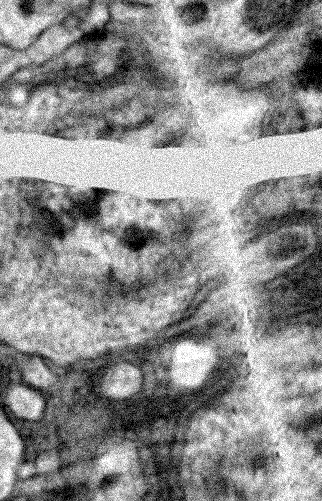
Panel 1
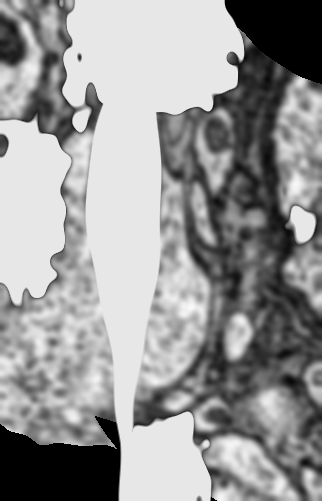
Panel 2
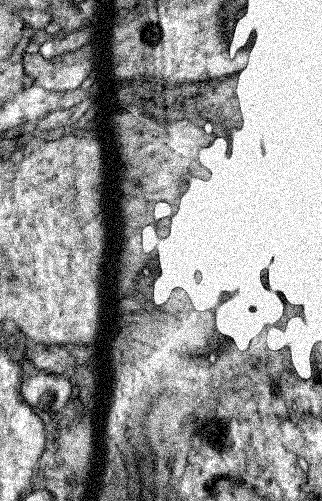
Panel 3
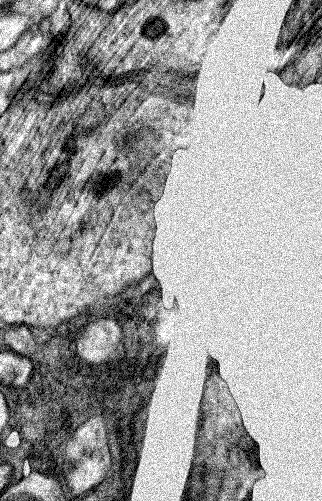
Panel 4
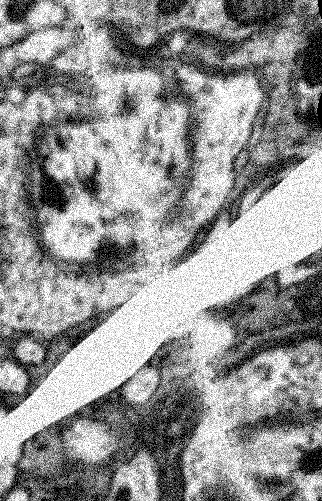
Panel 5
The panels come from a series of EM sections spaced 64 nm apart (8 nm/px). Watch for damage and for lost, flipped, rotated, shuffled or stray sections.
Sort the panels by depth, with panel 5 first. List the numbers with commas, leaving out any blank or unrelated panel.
5, 1, 4, 3, 2

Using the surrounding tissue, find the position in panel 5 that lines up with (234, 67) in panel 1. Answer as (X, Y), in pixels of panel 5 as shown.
(216, 57)

